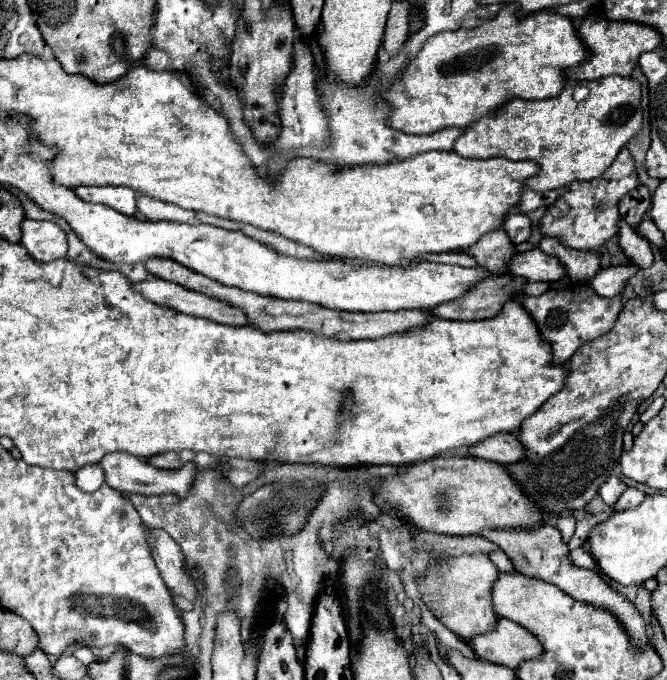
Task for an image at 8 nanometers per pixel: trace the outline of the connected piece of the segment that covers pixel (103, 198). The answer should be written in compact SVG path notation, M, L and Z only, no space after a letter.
M79 186L79 188L75 188L75 196L79 196L85 202L97 202L97 204L109 206L127 216L135 214L135 192L131 192L131 188Z

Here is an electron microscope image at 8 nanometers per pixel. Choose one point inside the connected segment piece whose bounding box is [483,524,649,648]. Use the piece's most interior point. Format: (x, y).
(539, 553)

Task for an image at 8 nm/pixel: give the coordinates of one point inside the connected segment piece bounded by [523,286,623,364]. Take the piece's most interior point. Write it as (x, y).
(566, 318)

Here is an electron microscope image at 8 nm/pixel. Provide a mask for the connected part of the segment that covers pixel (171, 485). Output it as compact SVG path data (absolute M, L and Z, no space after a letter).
M123 452L117 454L107 454L101 460L101 468L105 470L105 484L109 484L111 488L123 492L123 494L165 494L171 492L175 496L187 496L189 486L193 482L193 462L189 462L187 466L179 468L179 470L157 470L151 468L143 458L135 458L135 456L123 456Z

